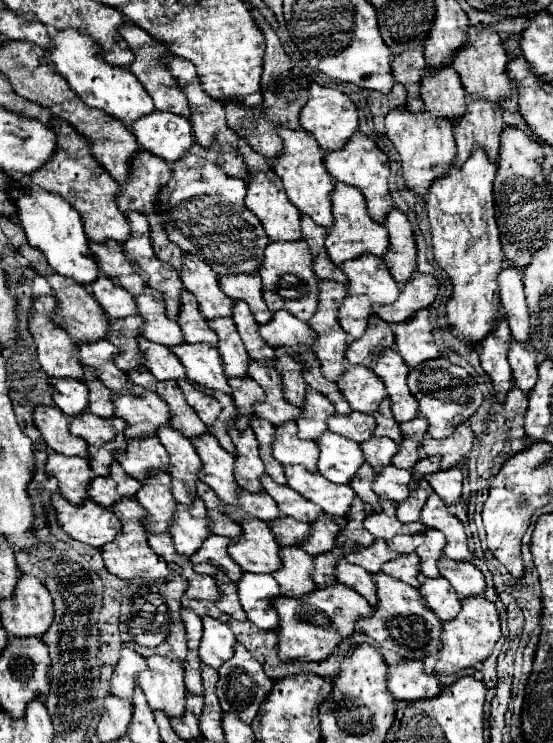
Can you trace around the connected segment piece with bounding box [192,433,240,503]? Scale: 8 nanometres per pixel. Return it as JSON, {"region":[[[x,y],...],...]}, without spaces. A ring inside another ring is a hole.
{"region":[[[210,433],[194,437],[192,445],[202,461],[198,479],[210,485],[220,497],[220,501],[236,503],[240,487],[234,479],[234,457],[228,451],[224,451],[216,443],[216,437],[212,437]]]}

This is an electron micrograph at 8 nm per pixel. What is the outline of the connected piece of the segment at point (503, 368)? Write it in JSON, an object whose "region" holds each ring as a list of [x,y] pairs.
{"region":[[[506,319],[498,321],[498,327],[494,333],[490,333],[482,343],[480,343],[480,363],[482,369],[488,373],[496,397],[500,403],[504,403],[508,391],[514,387],[514,379],[512,379],[512,369],[508,363],[508,347],[510,347],[512,335],[510,335],[510,327]]]}

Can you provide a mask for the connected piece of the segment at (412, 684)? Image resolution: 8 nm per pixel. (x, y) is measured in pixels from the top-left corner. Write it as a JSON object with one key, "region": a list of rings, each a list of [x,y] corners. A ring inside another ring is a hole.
{"region":[[[404,661],[388,669],[388,689],[400,701],[430,699],[440,693],[436,675],[428,675],[420,661]]]}

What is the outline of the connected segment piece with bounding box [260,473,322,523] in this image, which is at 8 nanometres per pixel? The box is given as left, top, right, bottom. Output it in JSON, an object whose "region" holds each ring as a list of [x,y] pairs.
{"region":[[[266,473],[260,477],[262,489],[276,501],[280,515],[288,515],[306,523],[312,523],[312,519],[316,519],[316,515],[320,515],[320,507],[316,507],[314,503],[308,503],[308,499],[304,499],[302,495],[296,495],[296,491],[292,491],[288,485],[278,485],[276,481],[272,481]]]}

